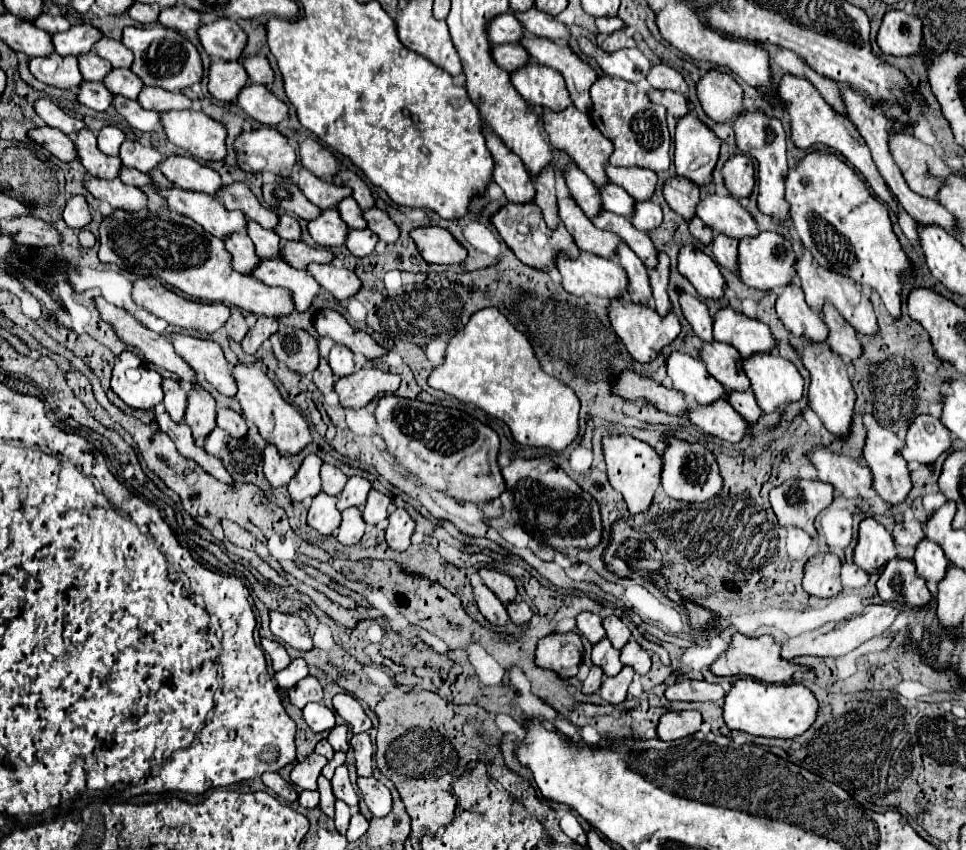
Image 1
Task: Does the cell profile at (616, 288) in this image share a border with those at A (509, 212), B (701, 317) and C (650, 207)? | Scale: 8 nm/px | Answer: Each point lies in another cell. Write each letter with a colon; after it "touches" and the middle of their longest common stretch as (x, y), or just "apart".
A: touches (567, 256)
B: apart
C: apart

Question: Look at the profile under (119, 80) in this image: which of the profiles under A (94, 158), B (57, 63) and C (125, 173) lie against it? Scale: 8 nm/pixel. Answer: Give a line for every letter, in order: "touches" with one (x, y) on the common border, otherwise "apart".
A: apart
B: apart
C: apart

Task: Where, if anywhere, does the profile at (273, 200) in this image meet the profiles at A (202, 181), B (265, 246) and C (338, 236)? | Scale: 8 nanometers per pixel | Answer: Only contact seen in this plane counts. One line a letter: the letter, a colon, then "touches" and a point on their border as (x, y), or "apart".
A: apart
B: apart
C: touches (315, 217)

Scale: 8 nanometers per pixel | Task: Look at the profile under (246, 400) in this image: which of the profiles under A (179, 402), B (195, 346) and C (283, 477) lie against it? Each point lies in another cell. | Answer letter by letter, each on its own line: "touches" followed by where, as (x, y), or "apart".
A: apart
B: touches (235, 380)
C: touches (278, 450)

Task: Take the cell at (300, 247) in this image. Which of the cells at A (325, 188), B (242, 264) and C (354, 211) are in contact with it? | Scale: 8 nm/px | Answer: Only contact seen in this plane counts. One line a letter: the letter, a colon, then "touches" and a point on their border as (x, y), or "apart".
A: apart
B: apart
C: apart

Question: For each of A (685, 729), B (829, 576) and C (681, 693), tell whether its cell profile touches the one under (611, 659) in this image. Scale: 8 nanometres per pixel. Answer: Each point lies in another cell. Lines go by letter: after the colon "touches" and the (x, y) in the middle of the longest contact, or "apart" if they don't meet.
A: apart
B: apart
C: apart

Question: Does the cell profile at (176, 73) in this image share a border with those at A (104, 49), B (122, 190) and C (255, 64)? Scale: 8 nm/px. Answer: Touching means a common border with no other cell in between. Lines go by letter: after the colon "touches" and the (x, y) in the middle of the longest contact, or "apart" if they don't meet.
A: touches (129, 49)
B: apart
C: apart

